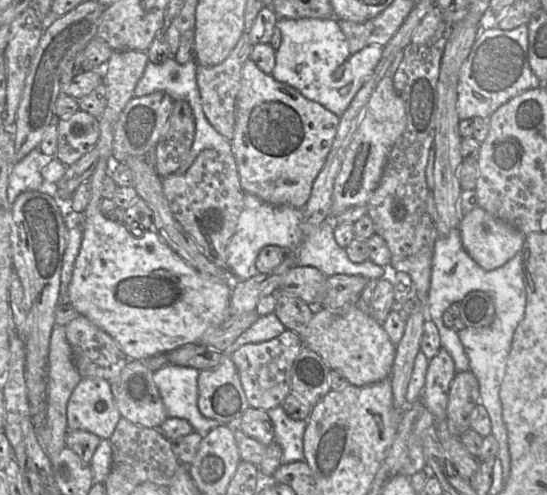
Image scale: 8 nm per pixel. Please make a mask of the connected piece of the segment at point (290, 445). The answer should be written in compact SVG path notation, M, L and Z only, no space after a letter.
M281 405L267 410L267 413L273 423L274 441L280 445L283 451L281 463L305 461L303 438L307 420L290 418Z

